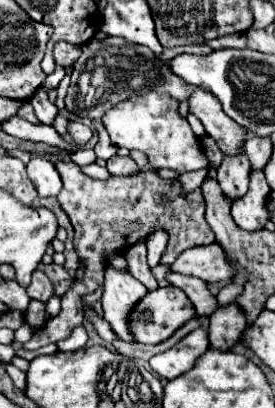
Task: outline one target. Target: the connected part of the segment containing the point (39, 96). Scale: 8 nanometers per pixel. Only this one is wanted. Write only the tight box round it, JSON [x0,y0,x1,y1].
[30,88,58,126]

